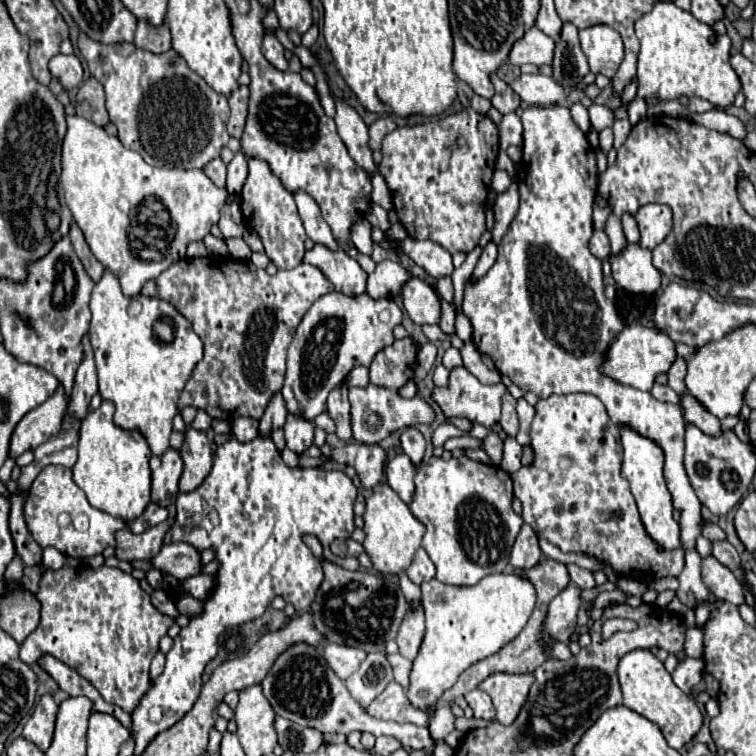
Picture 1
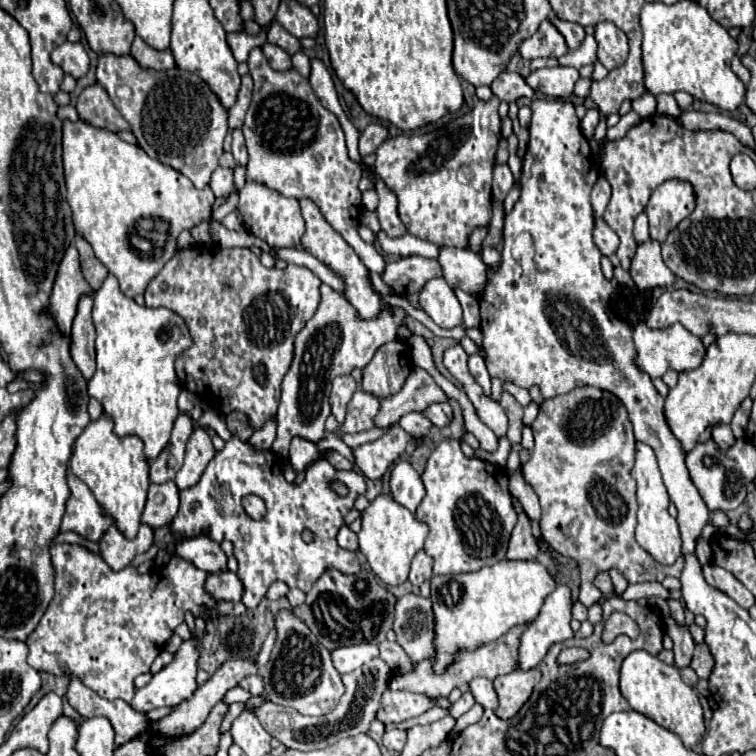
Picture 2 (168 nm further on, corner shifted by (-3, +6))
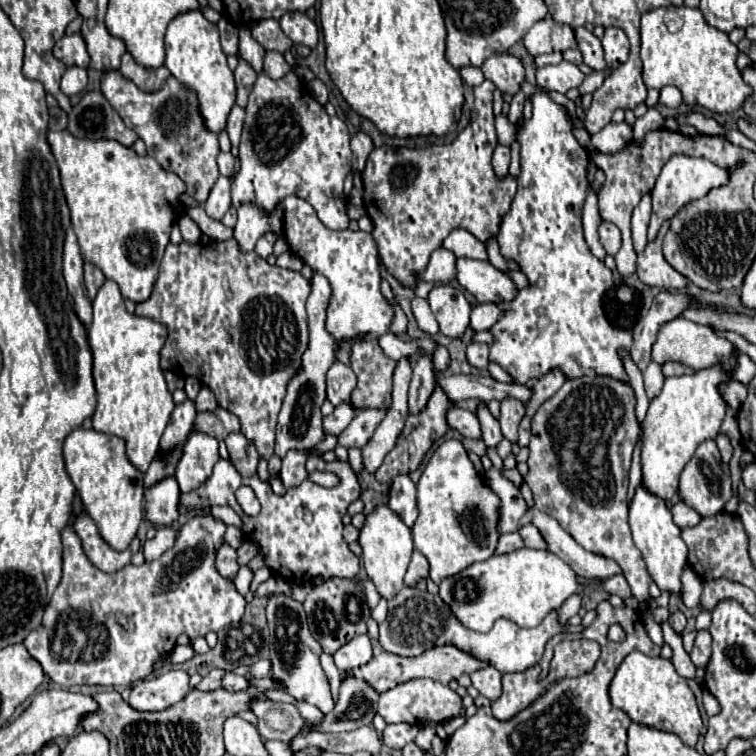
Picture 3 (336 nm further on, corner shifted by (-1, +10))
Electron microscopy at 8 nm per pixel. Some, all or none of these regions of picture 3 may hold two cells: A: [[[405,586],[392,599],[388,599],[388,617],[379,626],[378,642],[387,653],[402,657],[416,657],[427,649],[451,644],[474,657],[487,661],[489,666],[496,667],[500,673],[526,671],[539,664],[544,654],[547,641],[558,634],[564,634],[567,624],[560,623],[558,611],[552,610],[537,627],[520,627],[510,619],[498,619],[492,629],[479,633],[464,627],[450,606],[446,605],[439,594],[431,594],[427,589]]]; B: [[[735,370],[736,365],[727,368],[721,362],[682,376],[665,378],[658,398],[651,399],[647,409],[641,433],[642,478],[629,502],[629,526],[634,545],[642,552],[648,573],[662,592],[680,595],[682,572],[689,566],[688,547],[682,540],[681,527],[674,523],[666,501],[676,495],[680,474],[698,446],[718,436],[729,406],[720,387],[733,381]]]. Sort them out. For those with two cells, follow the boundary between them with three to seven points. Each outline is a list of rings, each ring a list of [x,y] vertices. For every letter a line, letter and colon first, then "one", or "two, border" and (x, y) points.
A: one
B: two, border (641, 481), (651, 492), (657, 494), (665, 501)

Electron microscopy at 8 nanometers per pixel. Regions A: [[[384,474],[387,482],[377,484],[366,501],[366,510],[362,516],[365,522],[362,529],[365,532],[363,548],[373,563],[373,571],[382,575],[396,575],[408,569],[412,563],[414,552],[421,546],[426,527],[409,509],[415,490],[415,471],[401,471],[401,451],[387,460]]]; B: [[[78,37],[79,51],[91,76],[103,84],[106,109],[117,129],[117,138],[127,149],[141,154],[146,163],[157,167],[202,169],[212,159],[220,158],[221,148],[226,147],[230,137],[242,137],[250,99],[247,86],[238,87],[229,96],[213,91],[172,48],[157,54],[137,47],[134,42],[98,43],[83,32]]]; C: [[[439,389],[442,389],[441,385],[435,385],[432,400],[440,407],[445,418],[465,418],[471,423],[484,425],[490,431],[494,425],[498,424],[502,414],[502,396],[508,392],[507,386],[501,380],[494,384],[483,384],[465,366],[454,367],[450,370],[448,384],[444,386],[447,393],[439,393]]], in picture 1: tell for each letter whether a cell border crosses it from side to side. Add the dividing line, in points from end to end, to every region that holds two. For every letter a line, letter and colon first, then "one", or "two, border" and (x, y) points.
A: two, border (387, 481), (397, 493), (408, 504)
B: two, border (228, 96), (229, 116), (226, 121), (226, 131), (230, 136)
C: one

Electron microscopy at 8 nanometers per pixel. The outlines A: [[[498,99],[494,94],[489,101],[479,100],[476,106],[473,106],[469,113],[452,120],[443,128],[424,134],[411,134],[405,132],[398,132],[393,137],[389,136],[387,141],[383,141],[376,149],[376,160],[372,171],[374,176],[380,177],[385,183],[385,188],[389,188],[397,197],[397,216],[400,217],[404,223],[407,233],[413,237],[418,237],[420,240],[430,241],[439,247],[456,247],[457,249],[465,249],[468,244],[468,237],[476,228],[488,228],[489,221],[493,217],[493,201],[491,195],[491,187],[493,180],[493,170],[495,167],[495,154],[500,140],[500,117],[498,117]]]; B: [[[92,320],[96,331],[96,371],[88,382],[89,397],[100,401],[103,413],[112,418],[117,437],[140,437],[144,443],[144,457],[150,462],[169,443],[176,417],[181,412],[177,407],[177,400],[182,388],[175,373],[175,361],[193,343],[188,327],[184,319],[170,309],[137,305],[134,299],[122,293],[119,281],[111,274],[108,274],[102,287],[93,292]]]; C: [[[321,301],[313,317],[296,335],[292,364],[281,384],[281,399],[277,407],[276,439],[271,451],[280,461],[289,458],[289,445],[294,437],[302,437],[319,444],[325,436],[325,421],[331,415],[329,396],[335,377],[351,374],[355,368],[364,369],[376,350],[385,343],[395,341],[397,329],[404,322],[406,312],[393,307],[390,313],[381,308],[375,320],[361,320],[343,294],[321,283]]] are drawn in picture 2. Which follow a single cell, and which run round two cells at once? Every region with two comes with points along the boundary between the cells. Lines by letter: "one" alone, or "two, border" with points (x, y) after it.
A: one
B: one
C: one

